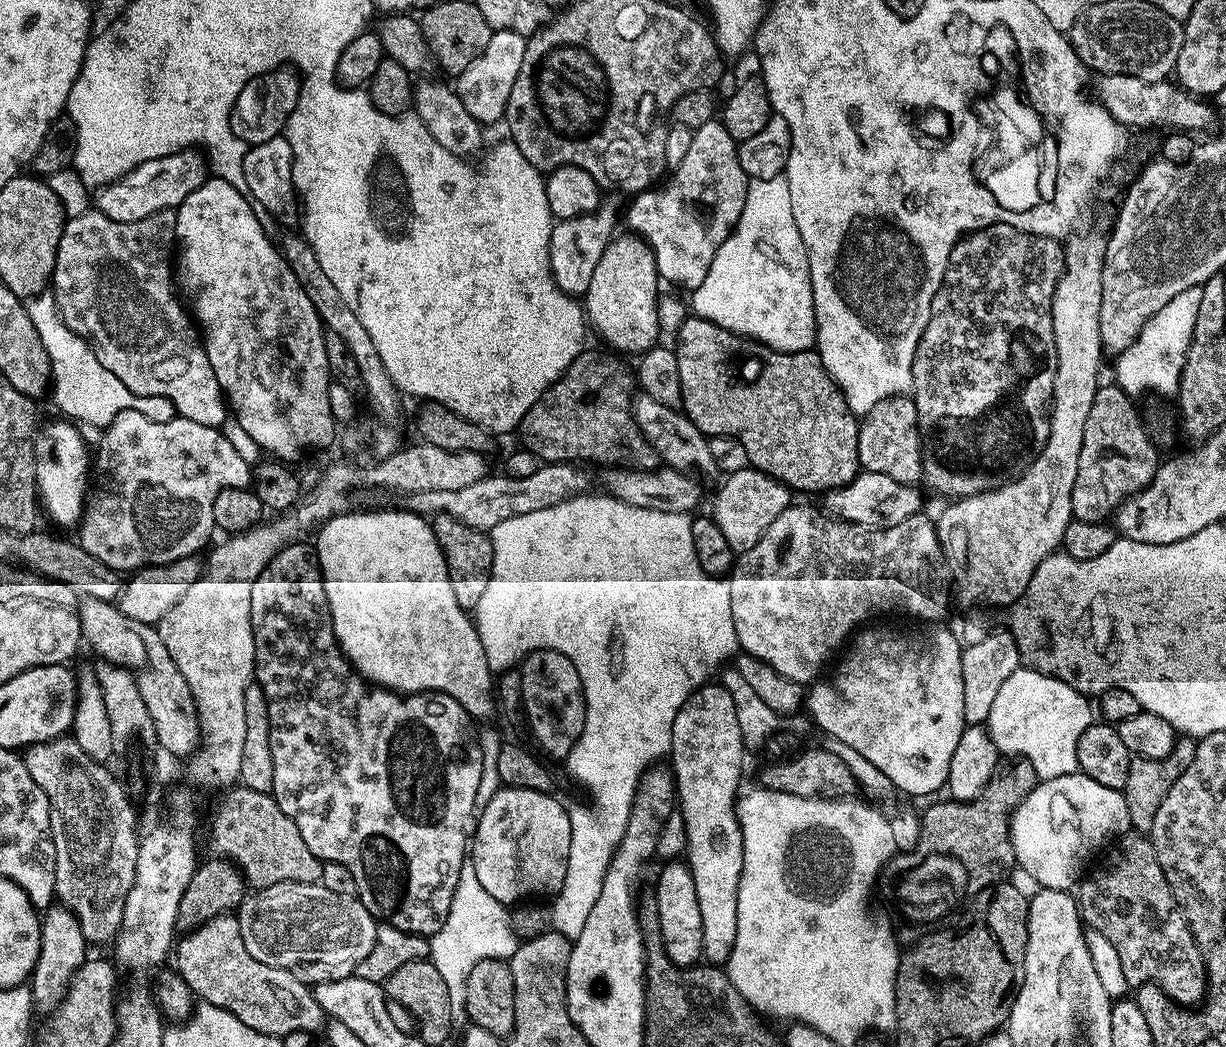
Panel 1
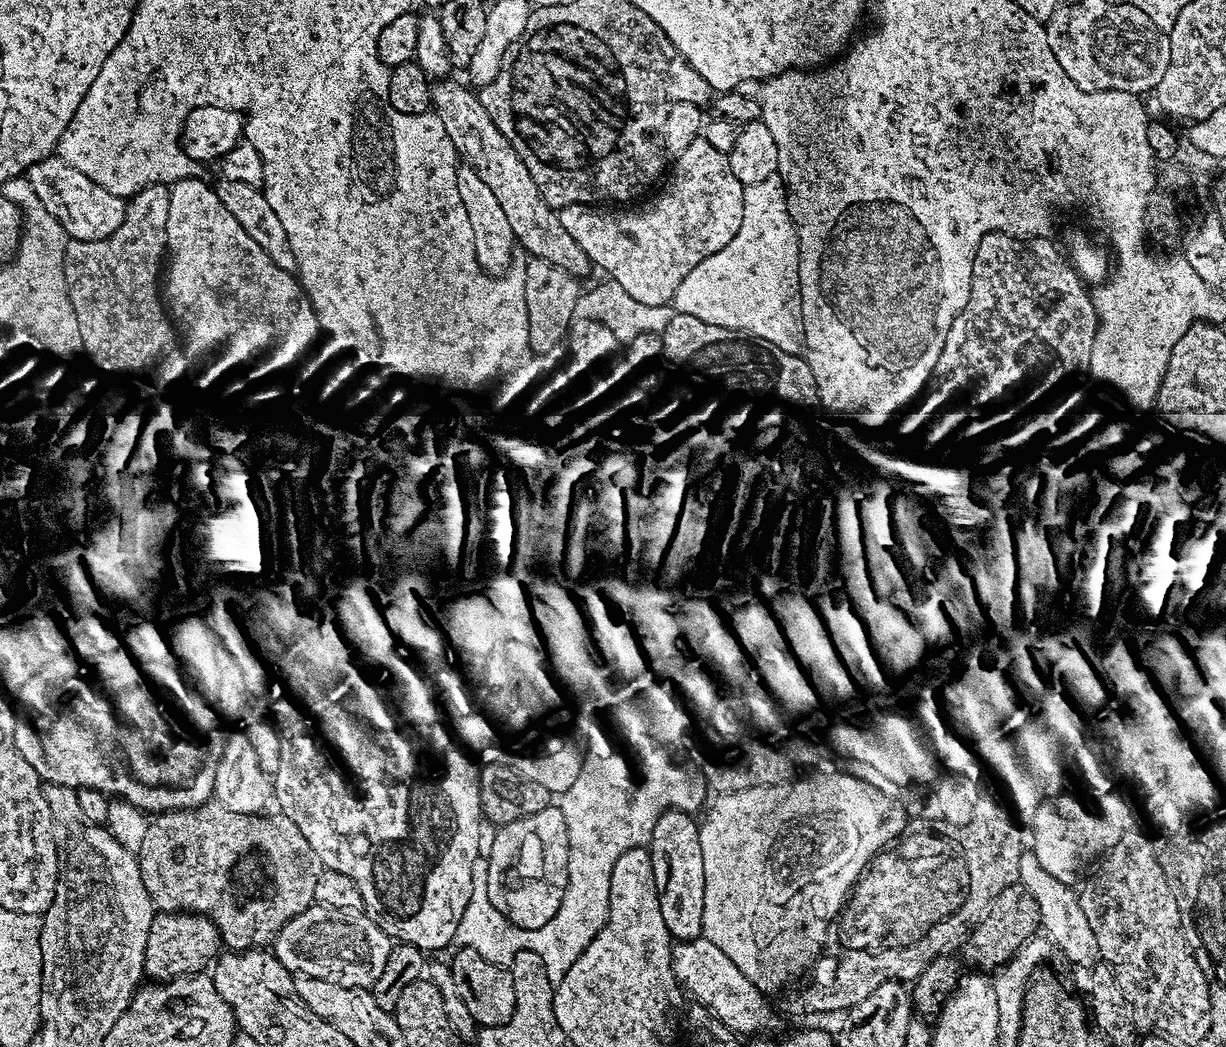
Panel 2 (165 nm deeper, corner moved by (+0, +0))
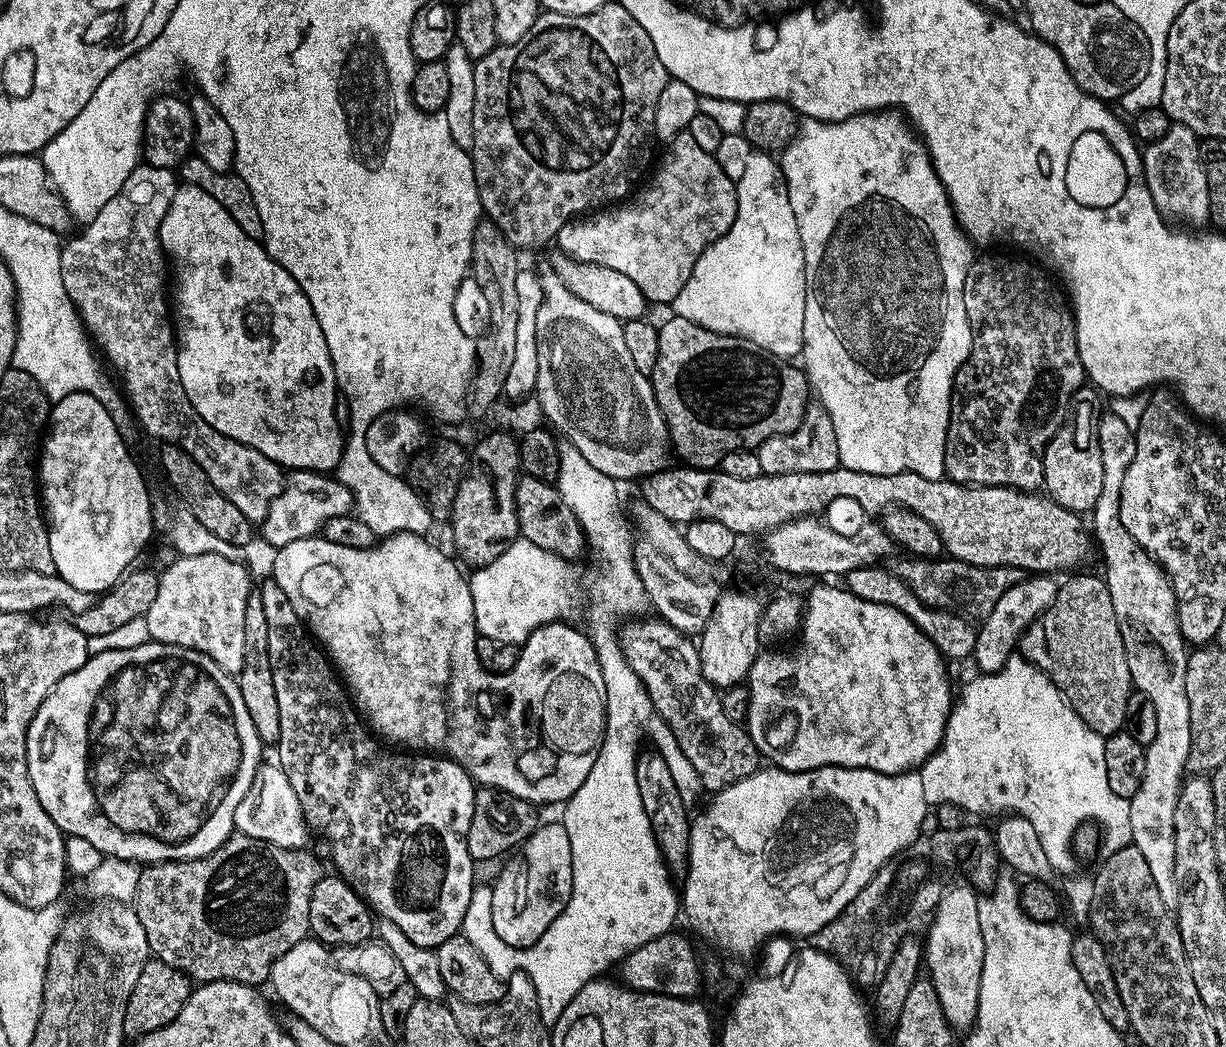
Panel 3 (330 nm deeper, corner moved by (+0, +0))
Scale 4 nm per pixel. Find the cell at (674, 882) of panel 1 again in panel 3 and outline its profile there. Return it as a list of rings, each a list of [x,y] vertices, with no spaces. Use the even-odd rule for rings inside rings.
[[[655,750],[641,751],[636,757],[636,785],[638,794],[644,803],[646,814],[650,818],[652,833],[660,847],[660,857],[668,865],[669,873],[680,878],[688,870],[688,847],[690,846],[690,815],[684,805],[684,796],[676,785],[676,776],[672,773],[673,766]]]

